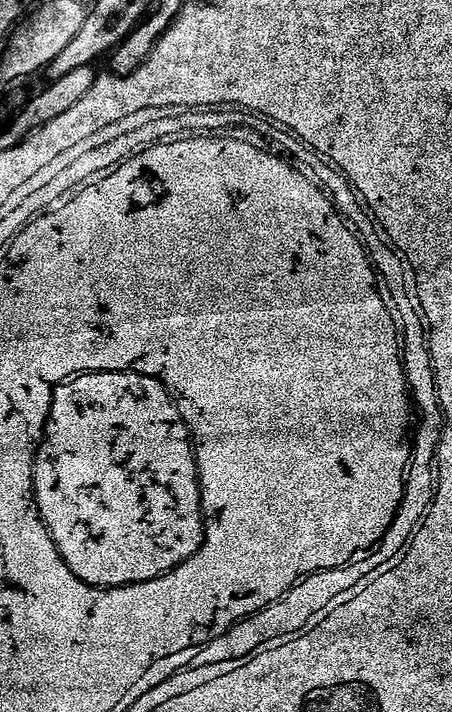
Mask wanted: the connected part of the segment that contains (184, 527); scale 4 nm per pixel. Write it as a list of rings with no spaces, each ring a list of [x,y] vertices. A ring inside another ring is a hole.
[[[86,372],[71,381],[67,387],[55,389],[52,408],[48,412],[48,422],[44,428],[45,439],[40,441],[36,450],[36,466],[34,469],[34,503],[40,512],[40,521],[48,531],[64,565],[81,580],[97,590],[116,588],[123,590],[134,584],[148,584],[165,576],[175,568],[186,563],[194,554],[198,554],[204,545],[204,514],[200,510],[200,481],[196,475],[196,453],[194,440],[188,427],[184,425],[178,406],[172,403],[172,396],[158,380],[143,376],[137,372]],[[66,488],[92,488],[92,508],[84,512],[84,518],[74,516],[72,512],[72,494]],[[132,508],[140,508],[140,516],[132,516]],[[100,516],[108,516],[108,528],[96,528],[100,524]]]

